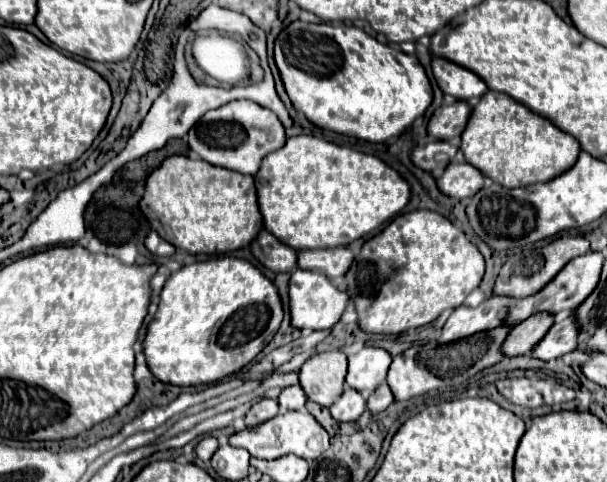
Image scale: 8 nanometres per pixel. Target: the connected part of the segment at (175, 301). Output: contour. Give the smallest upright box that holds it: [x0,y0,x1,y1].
[142,257,282,387]

